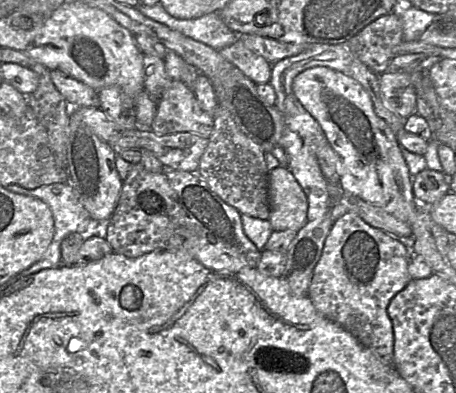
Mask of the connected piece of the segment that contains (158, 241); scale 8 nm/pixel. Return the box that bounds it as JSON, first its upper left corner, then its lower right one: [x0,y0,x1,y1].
[100,162,262,273]

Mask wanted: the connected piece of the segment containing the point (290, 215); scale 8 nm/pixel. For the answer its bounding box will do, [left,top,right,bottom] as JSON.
[269,167,308,231]

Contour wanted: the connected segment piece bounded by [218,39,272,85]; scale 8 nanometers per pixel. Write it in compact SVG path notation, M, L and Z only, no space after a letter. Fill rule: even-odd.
M238 39L218 52L257 85L270 82L272 64L249 50L241 40Z

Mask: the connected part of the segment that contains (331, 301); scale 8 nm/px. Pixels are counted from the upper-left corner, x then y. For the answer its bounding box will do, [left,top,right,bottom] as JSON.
[308,211,412,365]

